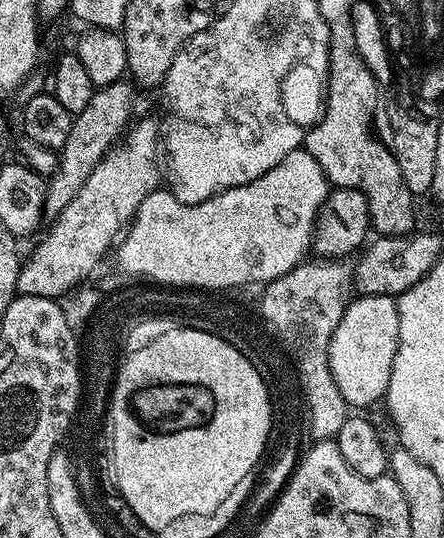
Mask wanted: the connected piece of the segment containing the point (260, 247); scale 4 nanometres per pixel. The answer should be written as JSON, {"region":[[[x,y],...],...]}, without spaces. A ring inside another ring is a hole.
{"region":[[[303,148],[290,152],[290,156],[286,156],[286,160],[282,160],[282,164],[270,168],[270,172],[266,172],[266,176],[258,176],[258,180],[248,182],[242,188],[224,190],[221,194],[216,194],[202,204],[193,206],[182,204],[167,189],[158,188],[150,196],[146,196],[146,200],[142,200],[142,204],[136,209],[135,218],[132,219],[126,233],[119,239],[118,245],[115,247],[114,258],[122,264],[125,275],[141,274],[142,277],[153,283],[158,278],[162,280],[168,278],[168,282],[204,282],[204,286],[229,286],[236,282],[248,282],[248,278],[266,278],[273,281],[278,276],[282,276],[300,265],[305,261],[307,254],[304,253],[309,253],[312,250],[312,233],[316,227],[316,217],[322,204],[328,199],[329,189],[328,177],[322,172],[318,160],[314,160],[314,156],[310,156],[310,152]]]}

